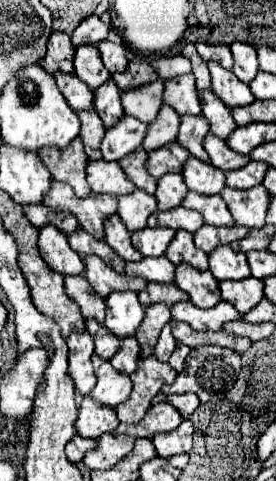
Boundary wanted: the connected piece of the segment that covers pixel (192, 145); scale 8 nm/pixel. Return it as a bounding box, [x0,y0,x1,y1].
[176,116,210,162]

